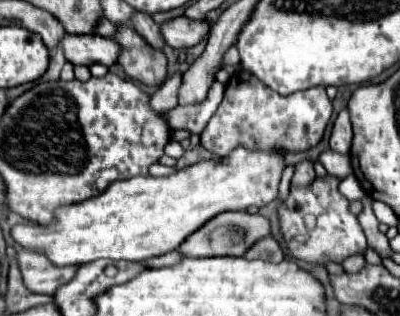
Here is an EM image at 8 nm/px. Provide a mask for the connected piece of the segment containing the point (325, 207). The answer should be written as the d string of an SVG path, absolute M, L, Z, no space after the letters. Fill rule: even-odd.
M333 175L317 177L311 185L299 189L291 185L287 199L283 199L277 207L279 233L291 257L315 265L325 265L329 261L343 263L343 259L367 249L365 233L357 217L349 211L349 201L339 193L337 187L339 177Z

